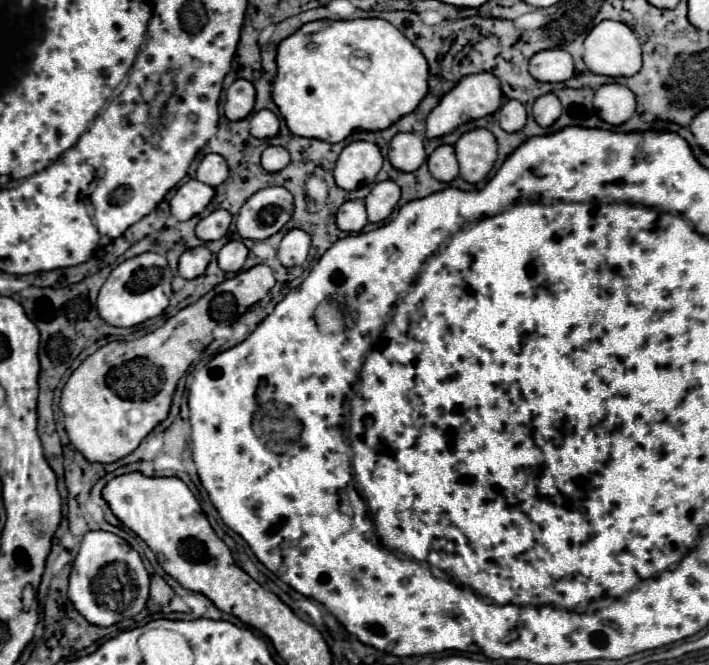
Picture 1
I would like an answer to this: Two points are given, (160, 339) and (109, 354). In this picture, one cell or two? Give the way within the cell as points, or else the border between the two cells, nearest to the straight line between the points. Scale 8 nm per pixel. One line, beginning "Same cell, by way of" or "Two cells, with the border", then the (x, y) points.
Same cell, by way of (118, 352)

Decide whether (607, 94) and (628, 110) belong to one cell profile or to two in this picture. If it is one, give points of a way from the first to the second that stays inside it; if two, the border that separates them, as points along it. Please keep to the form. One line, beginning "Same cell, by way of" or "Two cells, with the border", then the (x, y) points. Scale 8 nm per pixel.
Same cell, by way of (618, 102)

